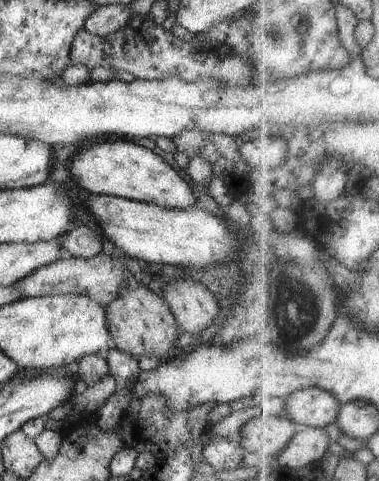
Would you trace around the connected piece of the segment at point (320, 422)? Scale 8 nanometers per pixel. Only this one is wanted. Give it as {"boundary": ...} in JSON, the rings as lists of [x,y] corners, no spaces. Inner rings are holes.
{"boundary":[[[321,387],[297,391],[288,399],[285,414],[303,427],[326,428],[339,421],[343,409],[338,396]]]}

